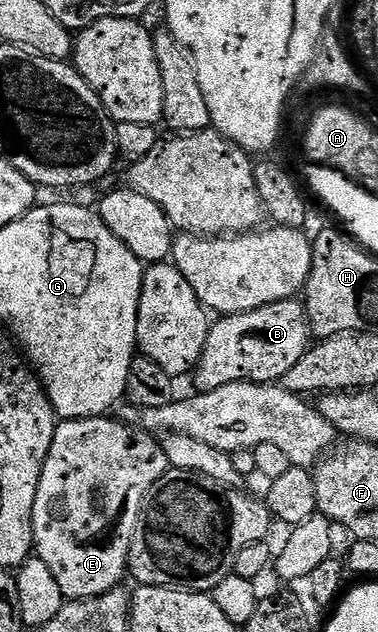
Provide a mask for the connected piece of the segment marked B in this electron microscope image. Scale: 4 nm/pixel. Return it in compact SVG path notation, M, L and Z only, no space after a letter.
M298 300L227 314L217 321L211 325L204 352L192 374L197 389L202 392L237 382L277 383L312 345L310 317L306 315L305 305Z

